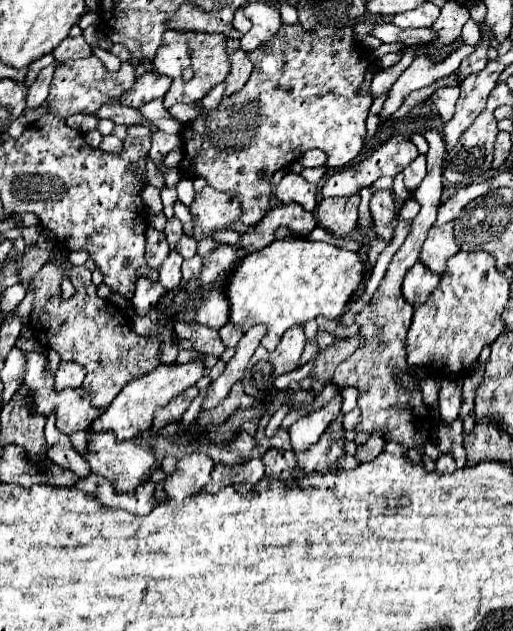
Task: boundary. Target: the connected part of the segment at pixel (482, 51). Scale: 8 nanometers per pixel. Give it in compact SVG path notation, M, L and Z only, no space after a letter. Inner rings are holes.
M482 25L482 35L484 35L484 41L478 43L476 51L468 59L464 59L462 65L460 65L460 69L458 69L460 79L464 79L464 77L468 77L472 73L478 73L478 71L482 71L486 67L486 63L488 63L488 47L490 47L490 41L488 41L490 29L486 25Z

